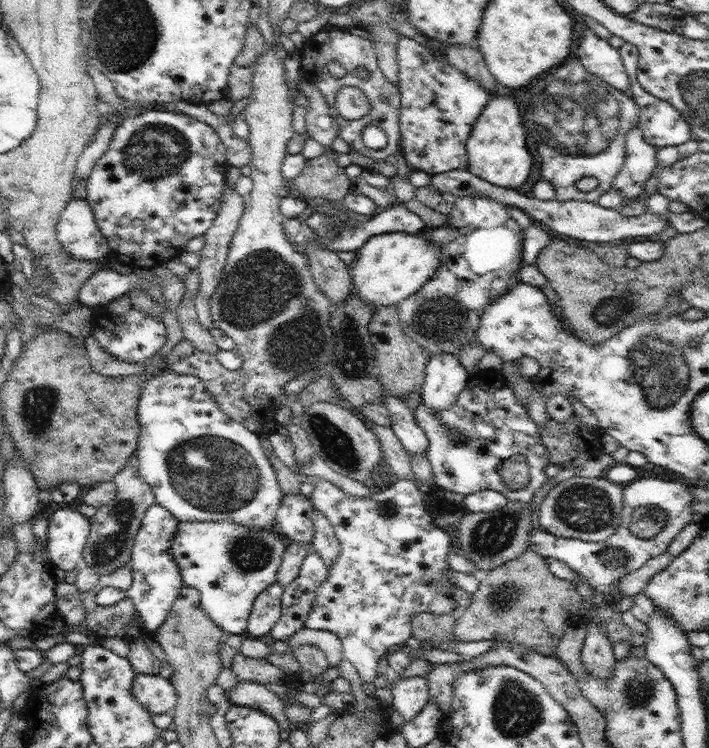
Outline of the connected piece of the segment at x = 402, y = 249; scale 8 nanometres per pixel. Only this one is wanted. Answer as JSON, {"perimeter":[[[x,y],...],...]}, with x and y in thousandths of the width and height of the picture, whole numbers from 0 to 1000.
{"perimeter":[[[595,307],[587,313],[559,309],[523,316],[502,338],[502,348],[491,356],[501,390],[511,402],[528,408],[529,412],[560,408],[573,401],[573,397],[587,393],[621,356],[618,328],[595,316]]]}

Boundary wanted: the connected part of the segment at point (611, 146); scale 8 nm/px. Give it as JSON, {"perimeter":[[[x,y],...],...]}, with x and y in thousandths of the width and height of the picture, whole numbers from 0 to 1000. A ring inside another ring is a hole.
{"perimeter":[[[812,75],[795,80],[793,87],[759,102],[759,110],[748,115],[748,147],[736,147],[736,164],[746,174],[748,184],[759,191],[762,235],[781,249],[784,266],[790,269],[842,270],[852,257],[863,253],[866,238],[879,223],[883,210],[882,189],[886,176],[898,168],[900,142],[889,124],[879,124],[834,99]],[[822,235],[838,235],[845,242],[839,254],[818,255],[811,243]]]}

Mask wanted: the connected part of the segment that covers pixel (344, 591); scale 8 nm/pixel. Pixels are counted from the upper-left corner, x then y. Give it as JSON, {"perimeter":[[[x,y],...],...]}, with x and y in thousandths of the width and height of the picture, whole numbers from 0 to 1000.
{"perimeter":[[[440,638],[440,650],[443,650],[443,656],[434,663],[439,668],[444,680],[457,686],[460,694],[465,697],[465,701],[471,705],[474,719],[480,725],[480,733],[475,742],[475,746],[467,754],[467,758],[463,762],[463,771],[458,778],[451,781],[450,789],[444,790],[444,797],[441,797],[441,810],[440,817],[429,825],[425,830],[425,838],[434,841],[449,841],[449,842],[463,842],[471,845],[478,853],[484,864],[484,877],[491,881],[508,901],[509,920],[513,922],[513,926],[518,929],[518,933],[529,929],[532,922],[528,918],[528,909],[533,906],[533,885],[553,868],[568,862],[581,852],[580,845],[580,830],[587,821],[605,820],[612,822],[635,822],[645,821],[642,794],[639,794],[647,785],[642,782],[642,778],[633,773],[630,763],[636,761],[633,757],[633,733],[635,723],[640,718],[640,713],[635,710],[635,714],[629,709],[618,705],[609,699],[609,686],[601,678],[598,671],[599,666],[595,662],[595,658],[590,655],[587,644],[581,642],[570,640],[556,640],[554,643],[540,654],[533,654],[522,667],[519,664],[496,664],[485,655],[481,655],[478,651],[474,651],[474,647],[457,638]]]}

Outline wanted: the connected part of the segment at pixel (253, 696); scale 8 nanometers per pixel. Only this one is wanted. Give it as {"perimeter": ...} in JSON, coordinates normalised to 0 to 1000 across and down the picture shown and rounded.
{"perimeter":[[[336,909],[331,917],[322,924],[322,930],[326,940],[364,945],[370,948],[370,952],[384,956],[396,975],[409,979],[419,971],[405,959],[398,936],[365,912]]]}

